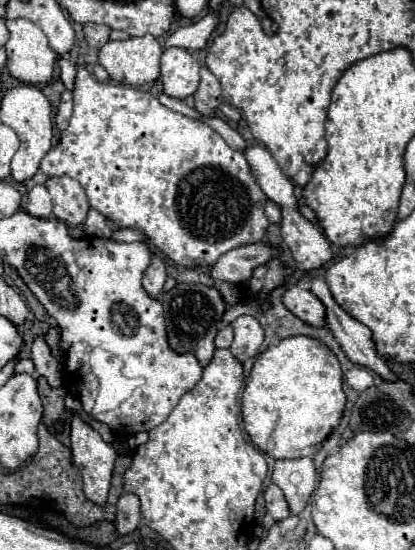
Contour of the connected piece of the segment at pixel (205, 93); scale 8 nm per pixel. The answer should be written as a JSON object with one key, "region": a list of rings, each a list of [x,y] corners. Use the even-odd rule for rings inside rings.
{"region":[[[201,68],[199,74],[201,74],[201,82],[199,82],[197,92],[193,94],[195,108],[201,114],[213,116],[215,110],[217,110],[217,106],[223,102],[223,98],[221,98],[221,86],[219,86],[219,80],[209,72],[209,68]]]}

